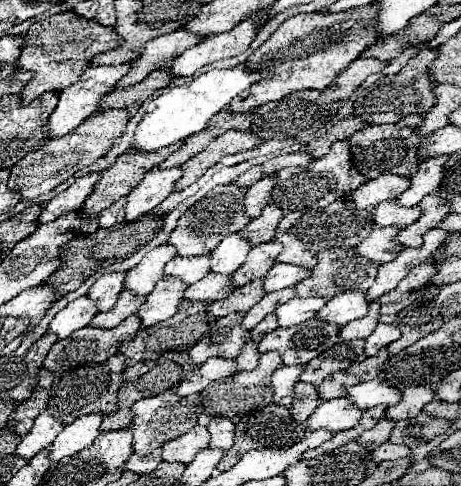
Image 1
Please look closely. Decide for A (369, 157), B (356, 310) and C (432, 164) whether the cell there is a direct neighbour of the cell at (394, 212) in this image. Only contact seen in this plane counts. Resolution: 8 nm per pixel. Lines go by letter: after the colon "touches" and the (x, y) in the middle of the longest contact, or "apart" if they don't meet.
A: apart
B: apart
C: touches (403, 205)

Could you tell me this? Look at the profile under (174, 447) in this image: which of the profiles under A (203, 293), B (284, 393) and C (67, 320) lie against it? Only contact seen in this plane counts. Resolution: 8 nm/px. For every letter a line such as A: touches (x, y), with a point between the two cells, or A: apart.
A: apart
B: apart
C: apart

